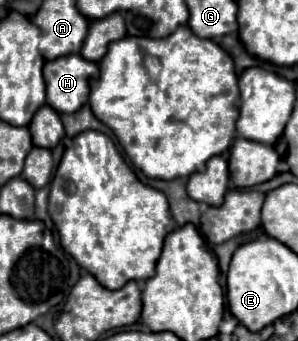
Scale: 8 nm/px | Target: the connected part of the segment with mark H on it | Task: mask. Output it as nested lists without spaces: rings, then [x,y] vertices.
[[[80,54],[46,62],[46,104],[60,114],[74,114],[88,102],[92,78],[98,78],[98,64],[80,58]]]

